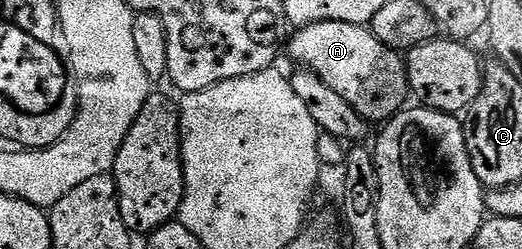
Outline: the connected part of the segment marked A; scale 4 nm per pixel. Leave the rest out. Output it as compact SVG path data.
M320 22L319 24L303 24L297 29L298 32L294 37L291 35L288 40L288 48L290 44L290 56L295 60L295 65L303 68L308 68L310 71L316 73L324 83L328 86L332 86L332 90L336 94L340 94L340 98L344 98L344 102L348 102L348 106L352 106L352 110L356 110L356 114L360 114L362 119L367 122L385 122L392 116L398 115L399 112L403 111L404 105L407 103L408 97L411 95L410 83L406 77L406 62L405 59L395 49L384 46L381 42L374 37L373 32L370 31L369 27L365 24L349 24L348 22Z

